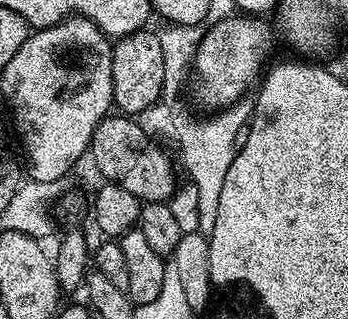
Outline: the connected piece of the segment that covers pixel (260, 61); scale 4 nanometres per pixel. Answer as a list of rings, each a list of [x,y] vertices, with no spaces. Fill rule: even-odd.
[[[227,16],[215,21],[215,26],[203,33],[194,57],[192,74],[195,79],[198,77],[198,98],[204,105],[214,106],[210,108],[225,108],[245,99],[246,89],[259,81],[271,61],[269,58],[270,49],[274,46],[274,34],[266,23],[267,19],[262,16],[234,17]]]

